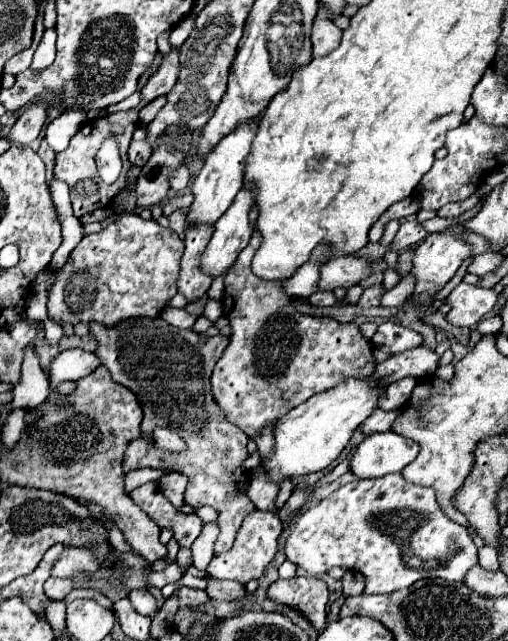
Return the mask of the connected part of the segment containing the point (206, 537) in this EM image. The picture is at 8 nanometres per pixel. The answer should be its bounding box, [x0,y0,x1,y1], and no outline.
[191,522,217,570]

